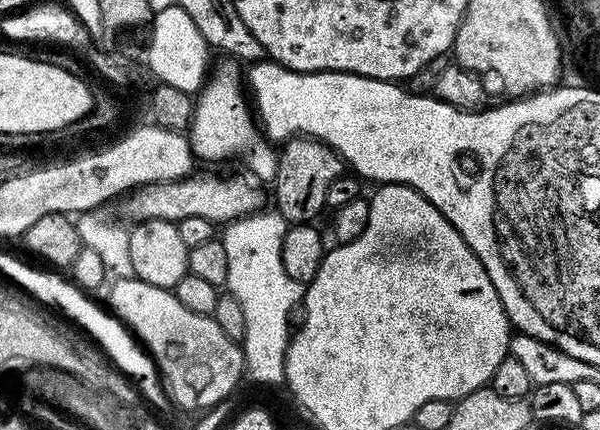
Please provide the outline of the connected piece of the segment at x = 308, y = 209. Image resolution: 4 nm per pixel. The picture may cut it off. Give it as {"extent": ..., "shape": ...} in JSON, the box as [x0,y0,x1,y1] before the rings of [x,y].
{"extent":[273,138,344,225],"shape":[[[291,138],[281,145],[278,152],[273,207],[285,219],[287,225],[314,224],[317,216],[326,208],[328,186],[343,175],[344,161],[334,149],[319,140],[309,138]]]}

